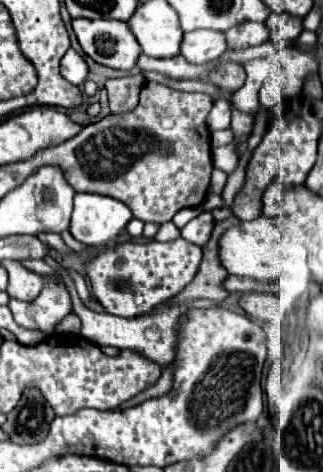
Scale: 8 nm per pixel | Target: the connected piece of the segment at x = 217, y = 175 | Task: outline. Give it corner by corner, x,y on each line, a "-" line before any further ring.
214,168
212,175
211,175
208,193
209,194
221,194
226,185
227,178
228,178
228,175
225,172
217,168

